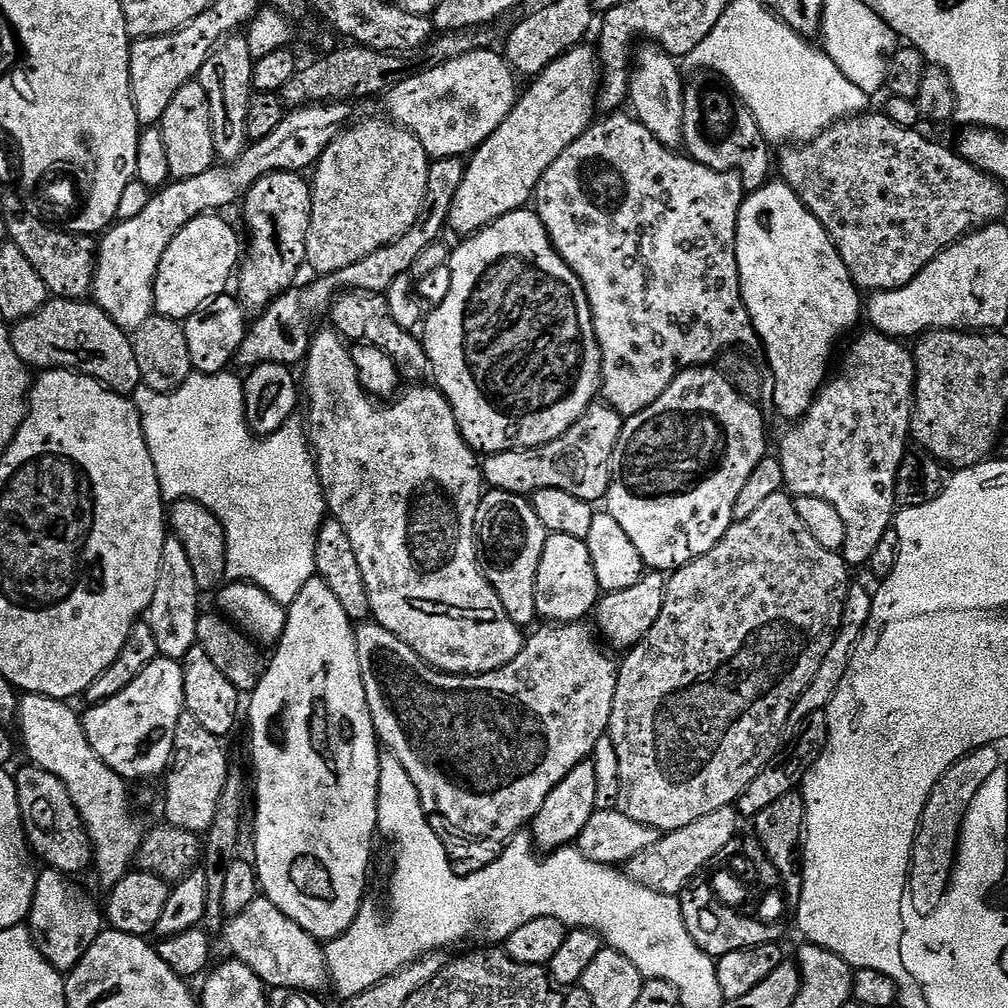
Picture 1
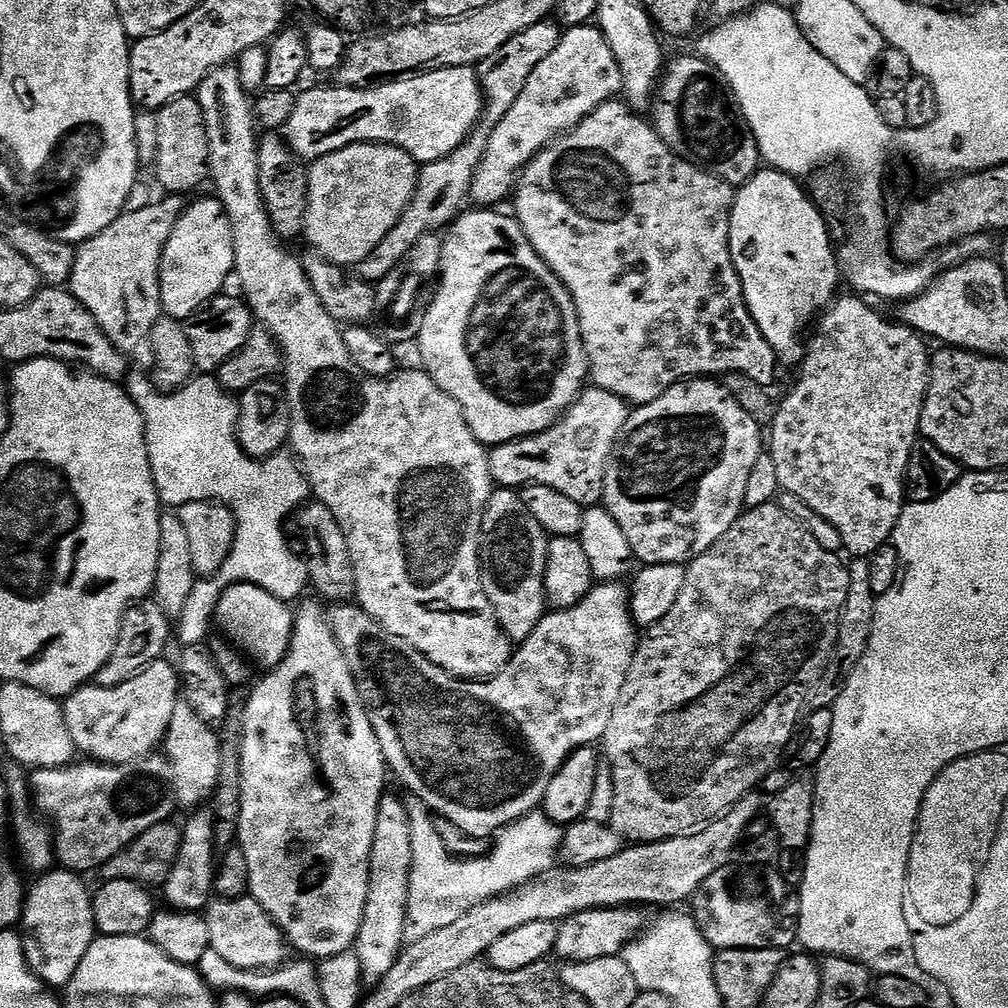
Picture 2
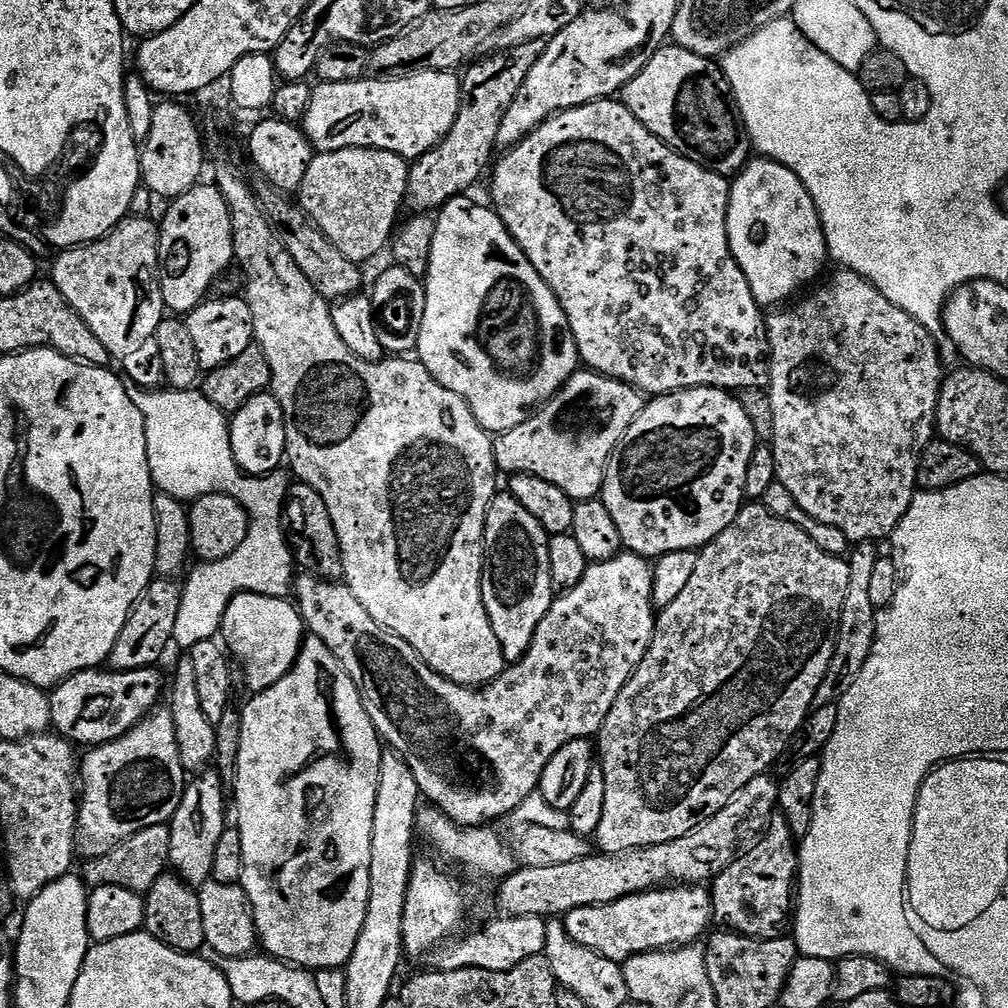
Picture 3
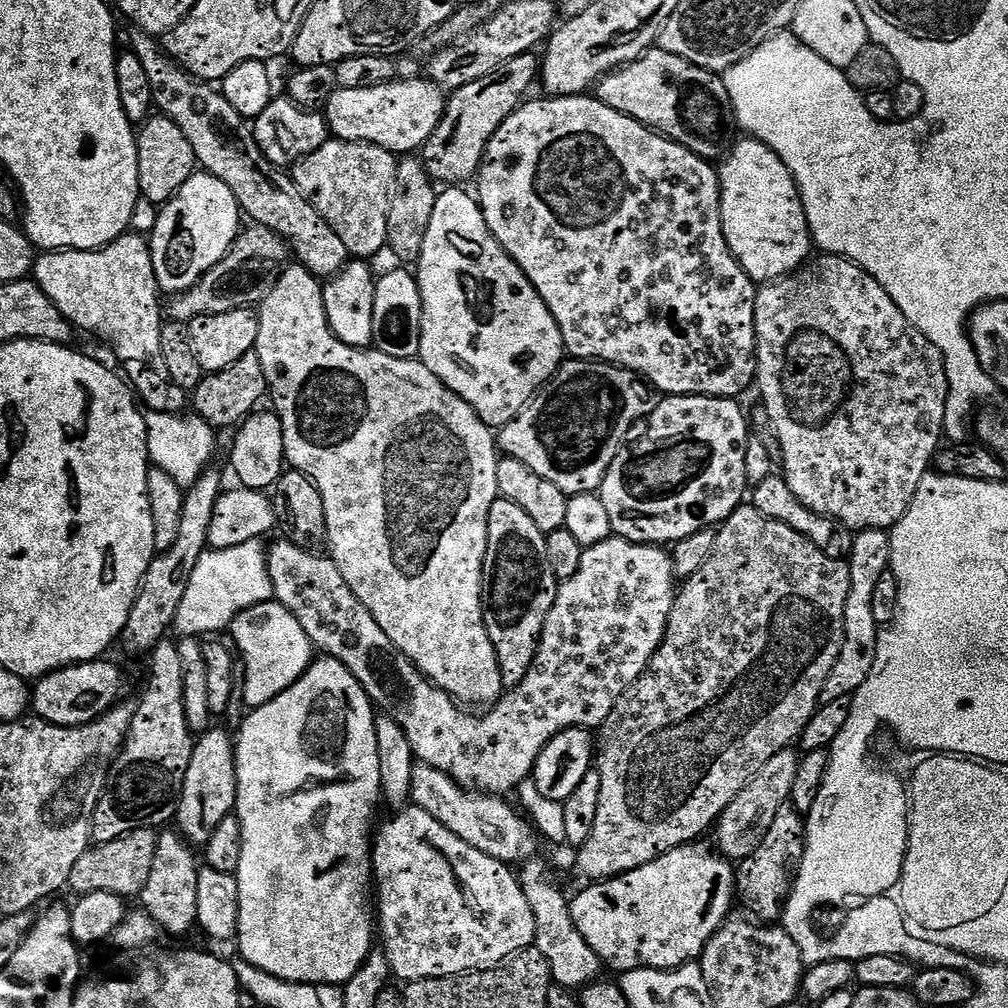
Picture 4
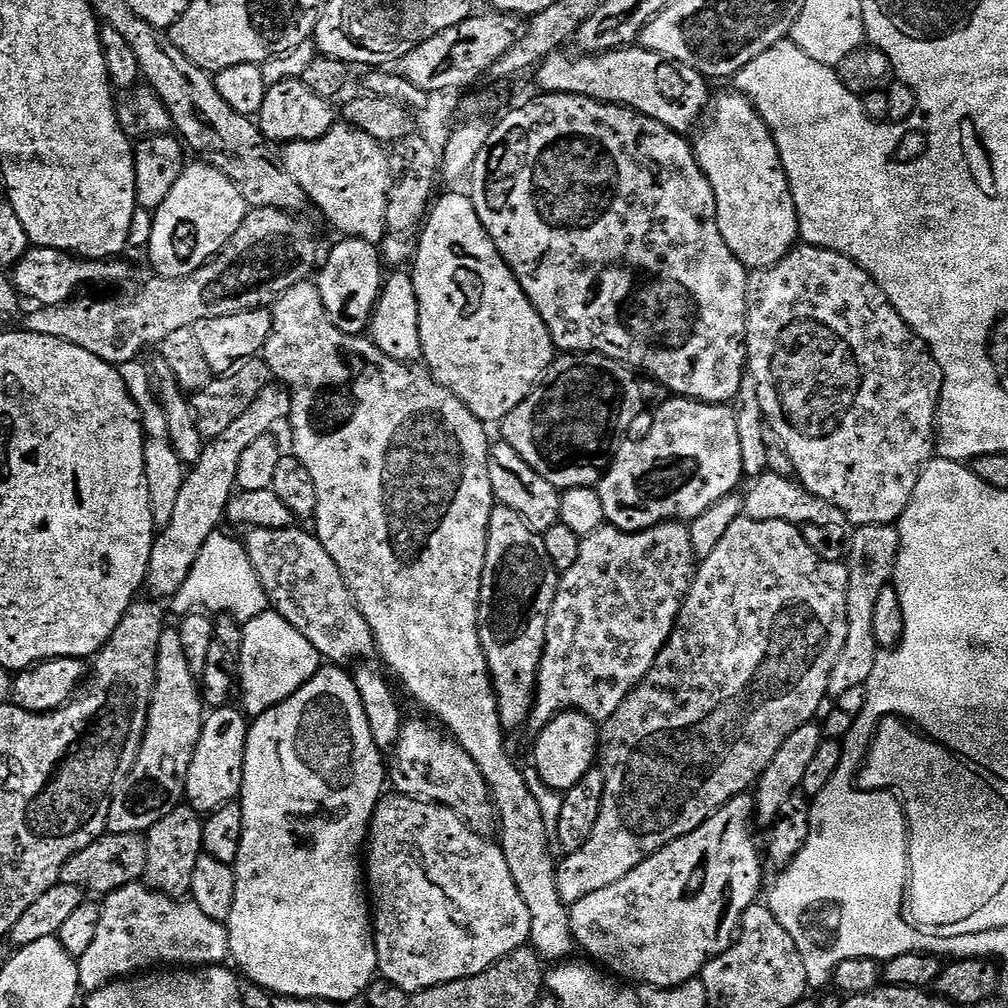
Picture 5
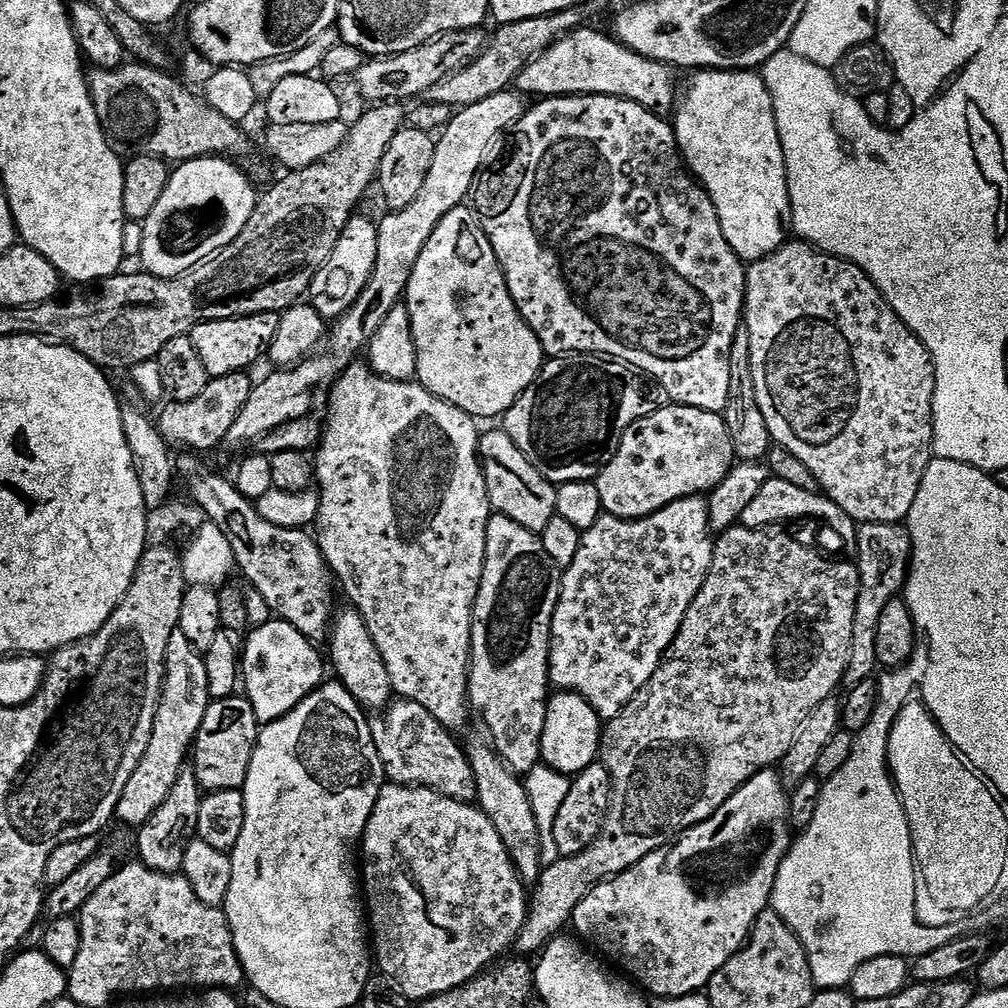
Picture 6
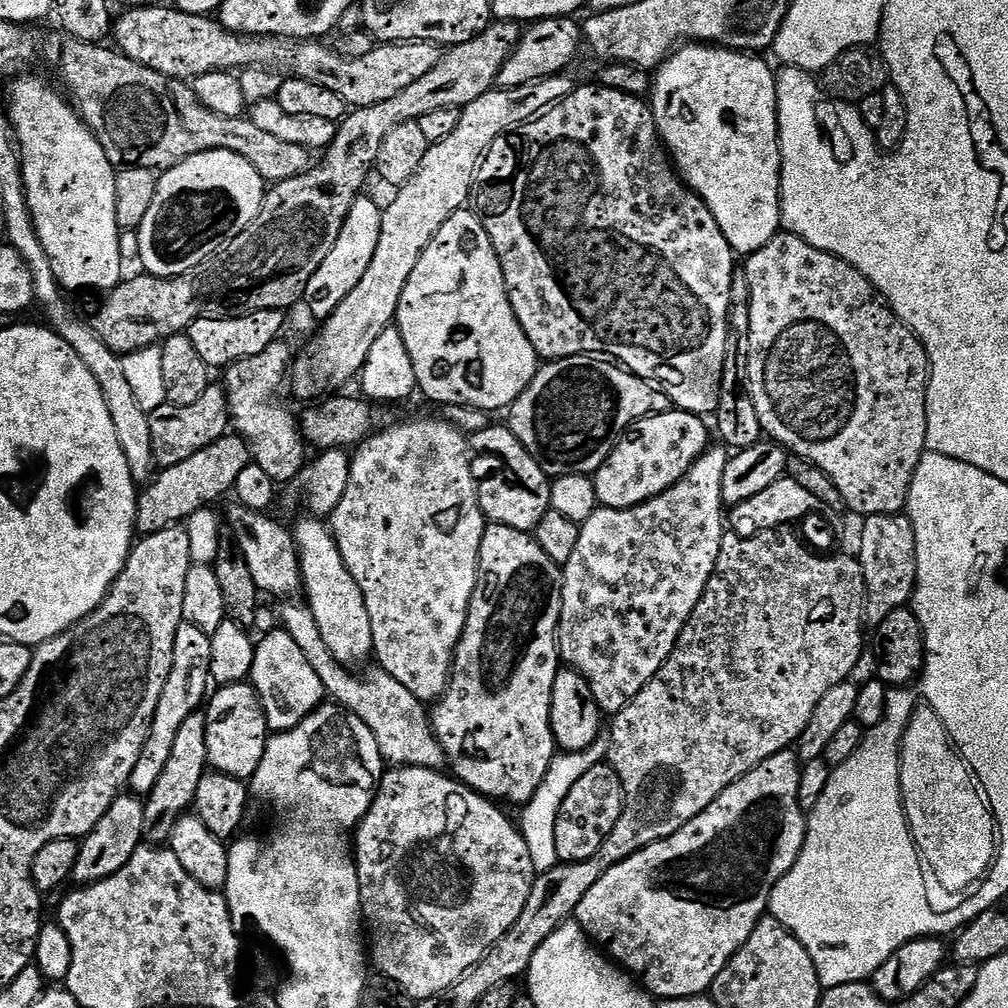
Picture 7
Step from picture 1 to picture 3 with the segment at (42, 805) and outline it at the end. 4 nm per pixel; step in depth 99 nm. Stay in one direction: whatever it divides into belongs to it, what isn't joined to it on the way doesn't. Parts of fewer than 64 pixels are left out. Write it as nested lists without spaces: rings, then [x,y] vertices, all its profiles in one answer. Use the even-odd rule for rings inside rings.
[[[171,707],[153,708],[125,736],[85,752],[78,764],[76,810],[76,850],[85,861],[110,854],[138,830],[171,821],[182,802],[186,783]]]

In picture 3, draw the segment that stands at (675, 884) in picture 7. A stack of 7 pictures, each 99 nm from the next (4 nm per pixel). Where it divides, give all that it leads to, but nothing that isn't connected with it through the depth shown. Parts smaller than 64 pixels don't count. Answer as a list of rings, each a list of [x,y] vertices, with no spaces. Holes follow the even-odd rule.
[[[665,886],[618,898],[618,902],[570,910],[562,923],[566,934],[570,934],[578,946],[586,946],[602,954],[602,958],[623,962],[643,952],[695,945],[699,941],[696,939],[709,931],[708,923],[711,925],[713,920],[712,893],[707,887]]]

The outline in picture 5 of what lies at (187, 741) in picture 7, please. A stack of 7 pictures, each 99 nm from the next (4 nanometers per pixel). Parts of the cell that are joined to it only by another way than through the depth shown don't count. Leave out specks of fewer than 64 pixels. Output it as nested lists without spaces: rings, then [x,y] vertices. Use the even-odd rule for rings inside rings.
[[[187,806],[170,810],[162,822],[154,826],[144,836],[146,842],[146,870],[143,883],[156,892],[173,898],[184,898],[191,893],[194,882],[194,866],[204,852],[204,820],[201,813]]]

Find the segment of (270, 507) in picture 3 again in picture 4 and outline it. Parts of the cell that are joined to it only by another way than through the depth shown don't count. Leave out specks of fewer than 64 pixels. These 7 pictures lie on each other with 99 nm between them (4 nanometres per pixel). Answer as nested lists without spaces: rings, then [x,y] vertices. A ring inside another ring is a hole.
[[[151,410],[144,412],[144,421],[148,425],[148,459],[155,467],[166,470],[174,482],[178,482],[181,488],[187,490],[191,488],[192,481],[196,480],[209,467],[212,455],[216,452],[217,433],[195,414],[179,414],[154,412]],[[251,540],[242,546],[234,546],[230,550],[213,551],[210,558],[205,558],[194,566],[194,574],[190,574],[190,582],[186,586],[186,595],[182,598],[182,606],[178,606],[178,614],[174,632],[180,638],[208,638],[211,632],[223,633],[231,629],[234,618],[250,606],[269,603],[273,599],[271,576],[268,573],[268,553],[265,545],[259,540]]]

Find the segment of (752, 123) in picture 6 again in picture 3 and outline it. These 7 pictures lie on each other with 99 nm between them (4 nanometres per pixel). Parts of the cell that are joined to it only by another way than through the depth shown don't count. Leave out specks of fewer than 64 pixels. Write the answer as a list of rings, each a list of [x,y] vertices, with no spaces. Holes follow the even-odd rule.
[[[767,158],[749,159],[747,166],[731,181],[728,245],[761,306],[780,306],[791,301],[799,288],[807,289],[813,283],[811,280],[830,260],[814,198],[802,186],[798,174]]]

